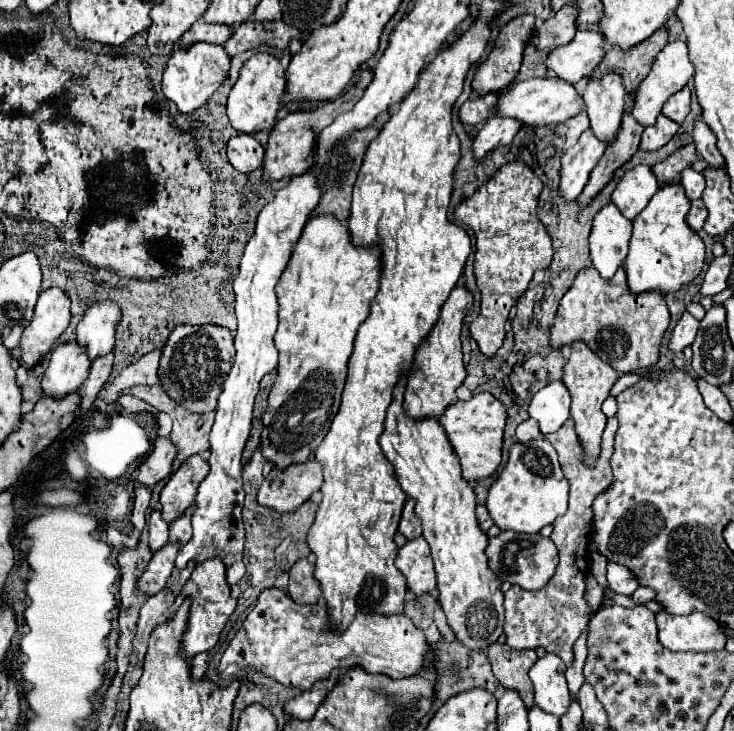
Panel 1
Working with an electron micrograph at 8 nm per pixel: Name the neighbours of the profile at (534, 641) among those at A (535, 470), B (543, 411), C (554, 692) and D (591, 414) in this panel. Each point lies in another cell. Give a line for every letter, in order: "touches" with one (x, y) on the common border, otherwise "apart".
A: touches (564, 476)
B: touches (558, 427)
C: touches (560, 658)
D: touches (582, 443)

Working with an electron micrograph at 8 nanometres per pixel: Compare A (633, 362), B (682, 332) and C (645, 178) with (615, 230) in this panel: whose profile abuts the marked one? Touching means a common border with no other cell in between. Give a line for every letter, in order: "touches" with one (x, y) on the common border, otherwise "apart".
A: touches (601, 276)
B: apart
C: touches (620, 211)

